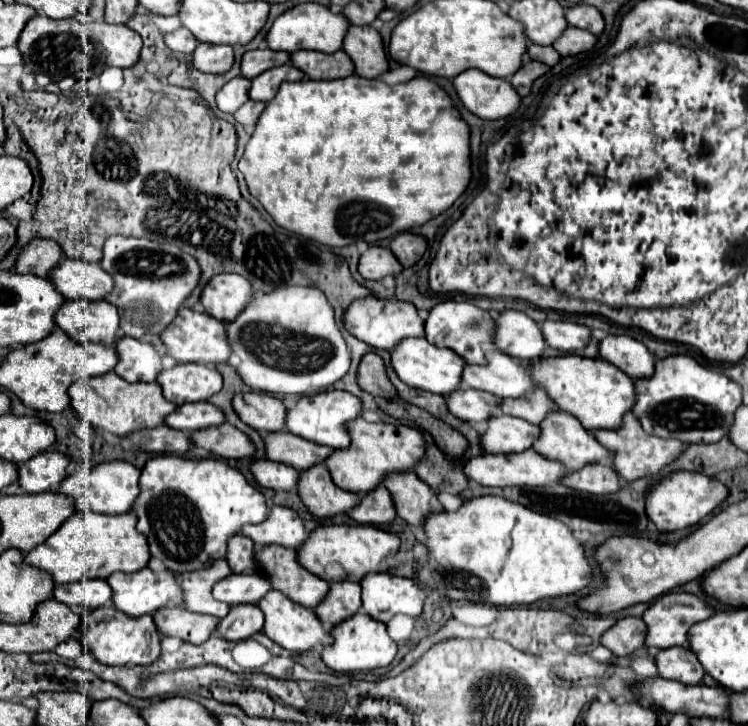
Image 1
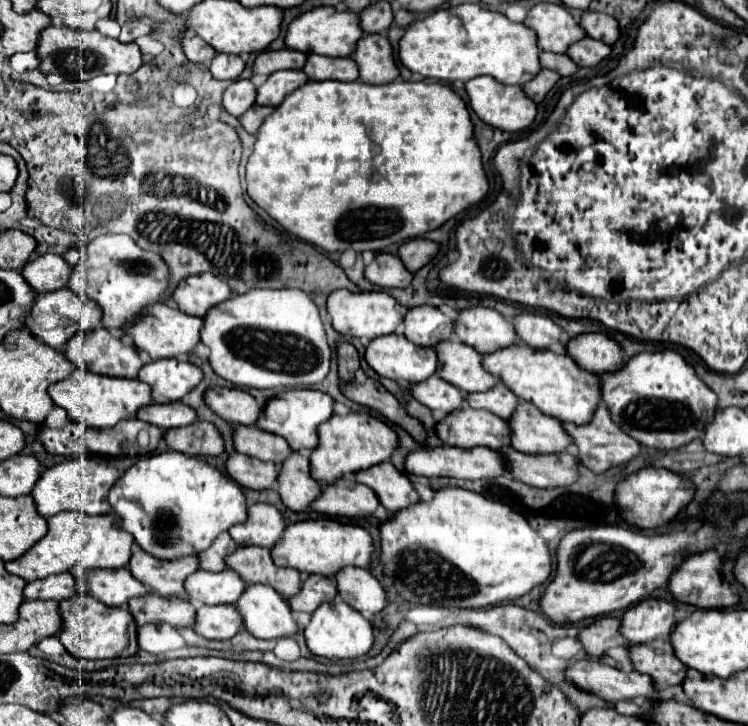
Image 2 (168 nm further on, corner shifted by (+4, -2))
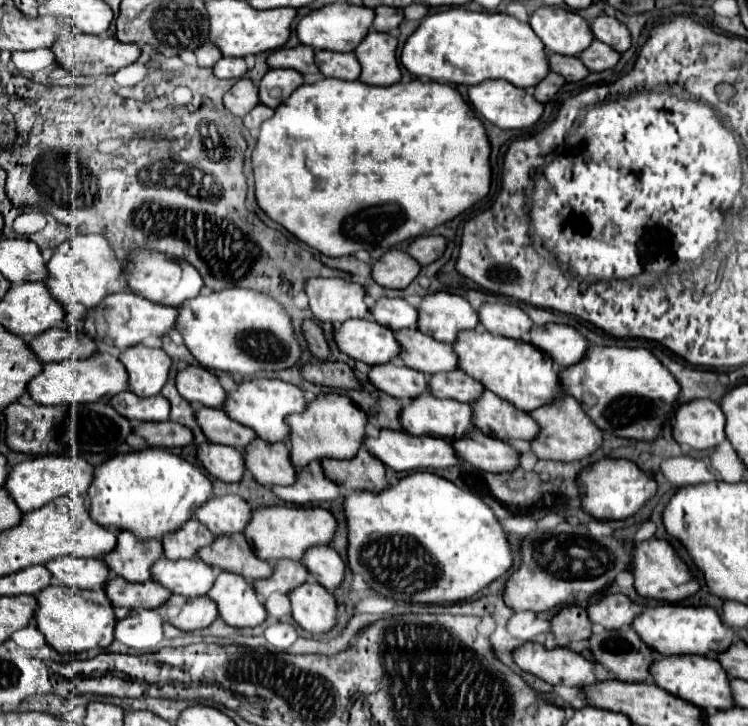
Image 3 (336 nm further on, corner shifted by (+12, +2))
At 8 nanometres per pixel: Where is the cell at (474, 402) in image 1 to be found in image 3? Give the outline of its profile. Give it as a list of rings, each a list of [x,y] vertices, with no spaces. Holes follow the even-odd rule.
[[[394,361],[370,367],[368,379],[376,389],[400,401],[410,401],[416,395],[422,395],[428,391],[428,377],[424,373],[414,371]]]

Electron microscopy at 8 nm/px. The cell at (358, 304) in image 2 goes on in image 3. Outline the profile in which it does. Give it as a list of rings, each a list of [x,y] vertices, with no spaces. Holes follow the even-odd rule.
[[[308,279],[304,291],[310,299],[310,311],[318,321],[338,327],[346,319],[366,317],[368,307],[364,303],[364,287],[346,279]]]

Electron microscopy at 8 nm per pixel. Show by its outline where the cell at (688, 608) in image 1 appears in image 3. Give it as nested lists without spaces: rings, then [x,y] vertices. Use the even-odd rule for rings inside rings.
[[[622,593],[604,595],[600,601],[588,605],[586,611],[592,623],[598,623],[608,629],[630,625],[632,619],[638,615],[638,611],[632,609],[632,601]]]

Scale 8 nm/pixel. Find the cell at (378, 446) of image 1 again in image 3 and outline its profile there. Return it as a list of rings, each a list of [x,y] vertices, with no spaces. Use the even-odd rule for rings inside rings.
[[[316,395],[302,413],[292,413],[286,417],[286,425],[290,427],[288,441],[292,465],[300,469],[314,459],[352,459],[362,447],[366,423],[366,413],[354,405],[348,395]]]

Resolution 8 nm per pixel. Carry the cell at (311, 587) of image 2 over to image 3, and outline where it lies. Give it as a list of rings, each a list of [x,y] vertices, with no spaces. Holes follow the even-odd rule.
[[[280,559],[272,567],[274,567],[274,571],[268,579],[252,581],[252,587],[254,587],[254,591],[258,593],[260,599],[268,599],[270,593],[274,593],[274,591],[286,595],[288,591],[292,591],[300,583],[304,583],[306,577],[308,577],[308,571],[300,561]]]

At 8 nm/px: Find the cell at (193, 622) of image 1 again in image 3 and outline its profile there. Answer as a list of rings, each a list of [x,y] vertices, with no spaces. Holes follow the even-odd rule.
[[[110,577],[104,585],[104,591],[112,607],[126,609],[154,609],[172,595],[166,587],[160,587],[160,583],[128,583],[120,577]]]

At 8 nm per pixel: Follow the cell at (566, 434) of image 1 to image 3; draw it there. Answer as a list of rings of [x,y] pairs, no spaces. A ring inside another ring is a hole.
[[[482,391],[482,395],[470,403],[470,409],[474,427],[490,437],[532,441],[540,429],[528,413],[516,409],[508,401],[502,401],[492,391]]]

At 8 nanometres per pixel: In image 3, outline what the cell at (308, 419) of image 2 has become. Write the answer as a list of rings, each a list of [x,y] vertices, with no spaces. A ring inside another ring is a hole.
[[[252,379],[252,381],[242,381],[238,383],[236,391],[226,393],[226,401],[222,411],[234,419],[236,423],[242,423],[250,427],[260,439],[268,439],[272,443],[276,441],[286,441],[288,439],[288,425],[284,423],[284,417],[290,413],[300,413],[306,407],[304,393],[286,381],[280,379]]]

